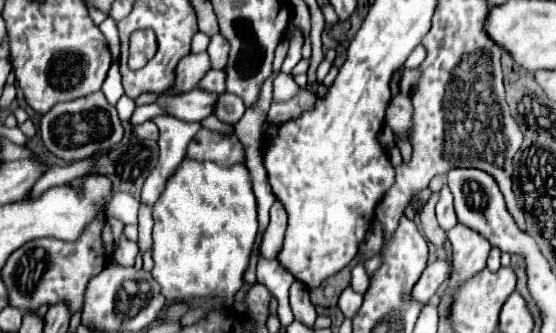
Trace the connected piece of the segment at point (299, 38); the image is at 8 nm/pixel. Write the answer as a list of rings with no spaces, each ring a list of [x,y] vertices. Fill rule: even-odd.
[[[295,27],[295,41],[291,41],[291,47],[289,47],[287,59],[285,59],[283,67],[281,67],[283,73],[291,75],[293,67],[299,63],[299,59],[301,59],[301,45],[303,45],[303,35],[301,35],[301,31]]]

